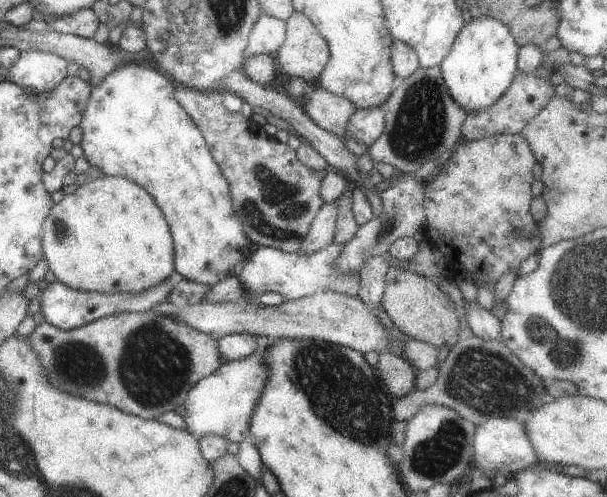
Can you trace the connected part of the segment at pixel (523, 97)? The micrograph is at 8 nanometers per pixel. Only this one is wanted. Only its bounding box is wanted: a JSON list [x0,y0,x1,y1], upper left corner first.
[460,47,569,140]

